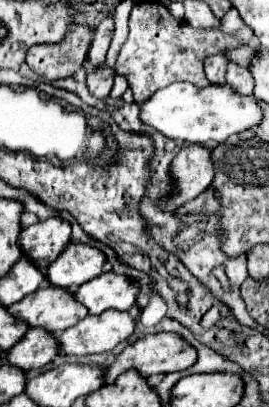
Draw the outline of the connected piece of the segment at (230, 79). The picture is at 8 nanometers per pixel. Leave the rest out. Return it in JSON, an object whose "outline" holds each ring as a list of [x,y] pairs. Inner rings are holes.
{"outline":[[[228,64],[228,74],[226,74],[226,82],[230,84],[230,88],[242,96],[252,94],[252,80],[250,80],[250,70],[238,64]]]}

